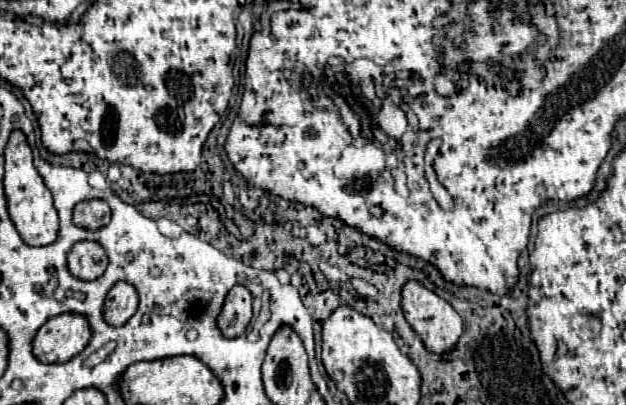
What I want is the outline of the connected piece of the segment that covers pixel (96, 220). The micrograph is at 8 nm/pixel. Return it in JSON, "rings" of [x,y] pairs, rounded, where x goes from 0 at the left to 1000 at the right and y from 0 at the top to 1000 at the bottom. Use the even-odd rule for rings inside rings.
{"rings":[[[147,491],[147,496],[131,496],[118,511],[118,536],[115,546],[131,560],[131,565],[160,565],[176,551],[176,511],[169,496]]]}

